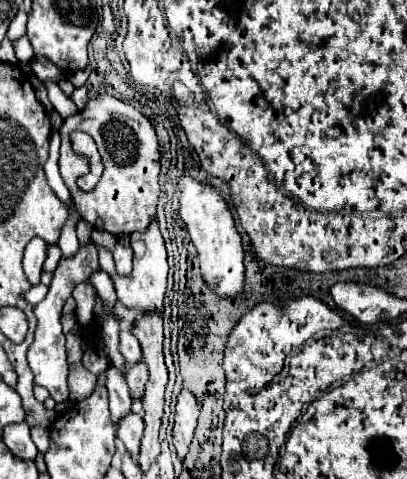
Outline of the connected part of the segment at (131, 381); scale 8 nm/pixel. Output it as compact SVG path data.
M144 360L136 362L136 364L126 372L126 382L128 382L128 386L130 386L132 398L142 398L142 394L144 394L144 384L148 382L148 368L146 368L146 362L144 362Z

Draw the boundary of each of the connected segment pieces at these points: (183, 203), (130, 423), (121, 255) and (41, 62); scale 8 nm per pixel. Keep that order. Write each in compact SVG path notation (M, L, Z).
M182 174L178 178L178 200L180 200L180 216L190 232L190 238L198 250L198 260L202 268L202 276L206 284L218 292L220 296L234 298L242 292L244 286L244 250L240 234L234 226L232 212L222 196L222 192L210 184L194 180L190 174Z
M126 414L120 424L118 424L118 438L122 440L122 444L126 446L126 450L130 450L132 458L138 456L138 446L140 446L140 438L144 432L144 422L140 414Z
M118 242L116 248L112 250L112 256L114 256L114 262L116 262L118 274L122 274L122 276L130 274L130 270L132 270L132 250L130 250L130 246L124 246L124 244Z
M32 58L30 66L32 66L34 76L40 78L40 80L52 80L52 82L58 82L58 80L62 78L62 72L60 72L50 60L46 60L46 58Z

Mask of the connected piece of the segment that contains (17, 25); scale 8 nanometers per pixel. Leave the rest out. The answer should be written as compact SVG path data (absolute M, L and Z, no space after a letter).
M18 10L16 18L10 22L10 28L8 28L8 38L10 40L16 40L20 36L26 34L26 12L24 10Z

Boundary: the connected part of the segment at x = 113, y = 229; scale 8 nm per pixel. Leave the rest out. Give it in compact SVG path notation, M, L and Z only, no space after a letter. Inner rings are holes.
M92 98L82 112L76 112L74 116L66 118L62 128L59 129L62 136L60 146L59 169L64 184L76 184L76 178L86 172L86 162L82 162L82 156L74 154L68 134L72 130L82 130L90 134L100 148L100 156L104 160L104 174L94 190L82 192L80 188L72 188L72 200L76 204L78 214L92 226L104 232L110 232L114 236L146 230L150 224L150 218L156 216L156 202L160 194L158 186L158 172L160 172L160 152L158 152L158 140L152 124L146 116L142 116L134 106L114 100L114 98Z

